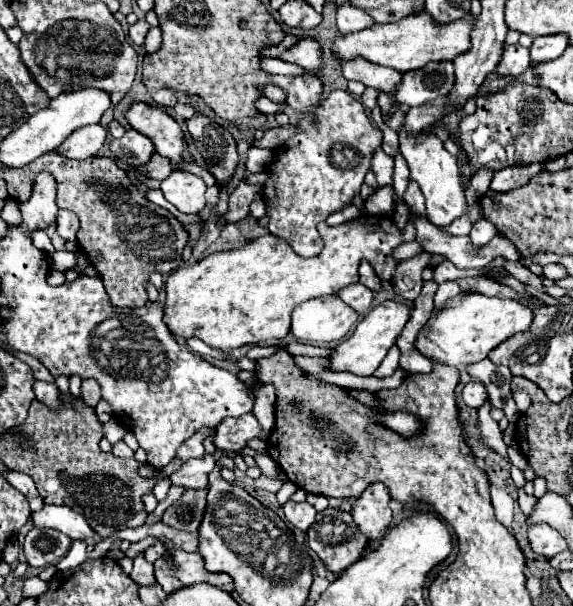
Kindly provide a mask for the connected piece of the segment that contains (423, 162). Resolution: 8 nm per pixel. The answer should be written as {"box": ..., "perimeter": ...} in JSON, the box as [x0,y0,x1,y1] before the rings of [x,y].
{"box":[400,129,466,227],"perimeter":[[[400,129],[400,153],[408,163],[410,177],[420,185],[424,197],[426,197],[426,215],[428,221],[436,227],[450,225],[456,217],[460,217],[466,209],[464,199],[464,187],[458,179],[458,165],[456,157],[444,149],[444,143],[434,135],[426,131],[418,133],[406,133],[406,129]]]}

